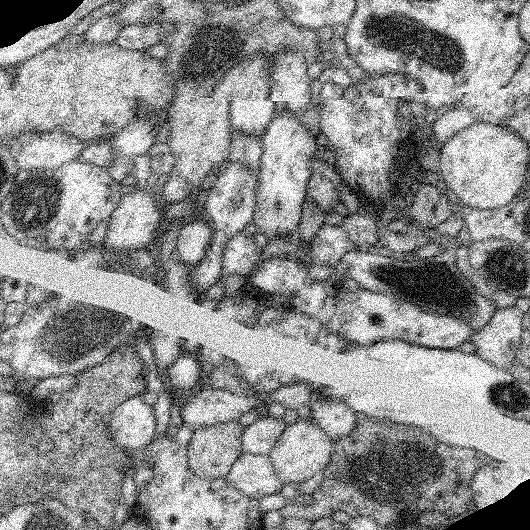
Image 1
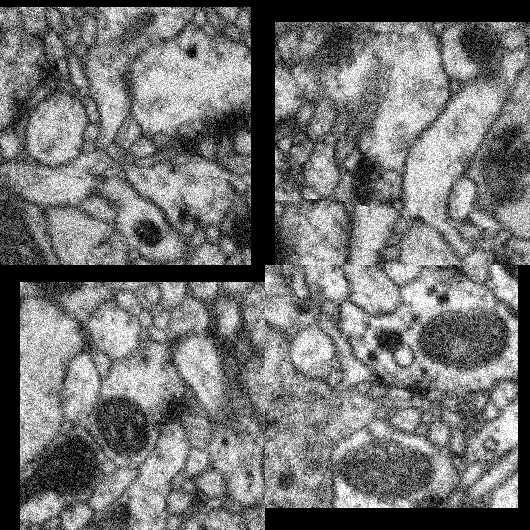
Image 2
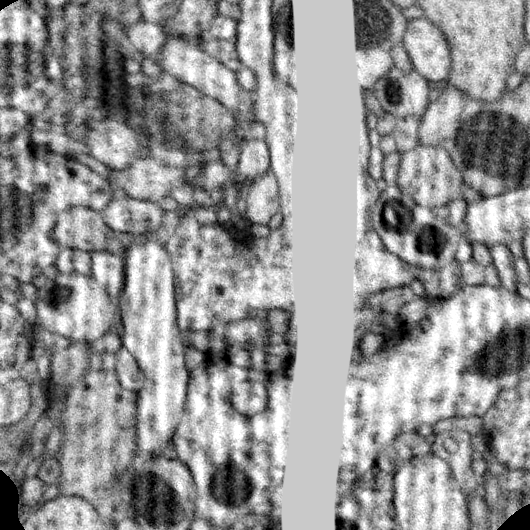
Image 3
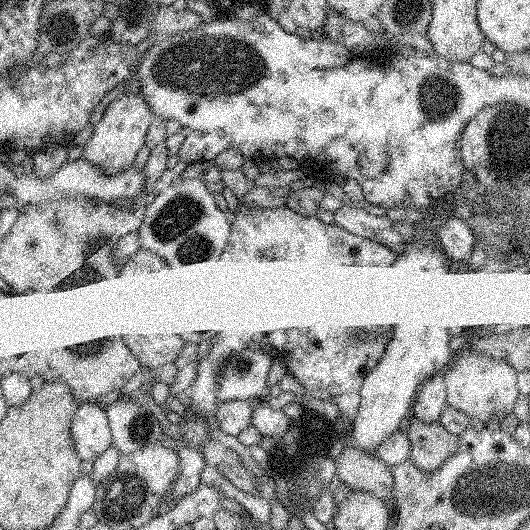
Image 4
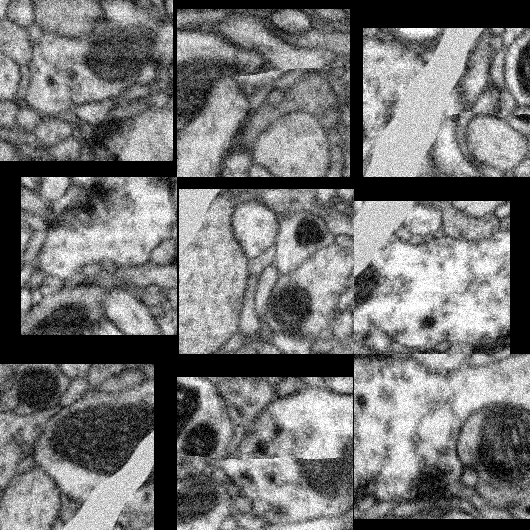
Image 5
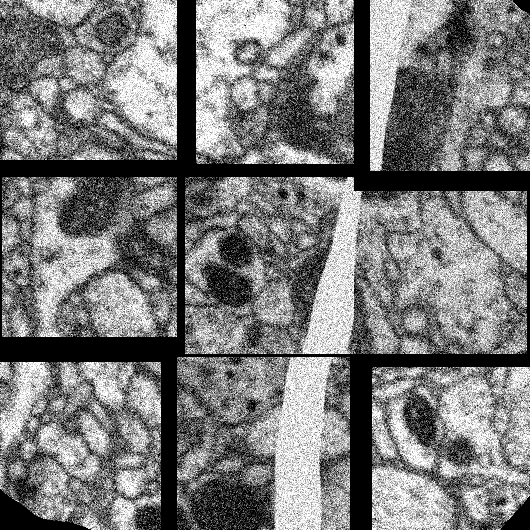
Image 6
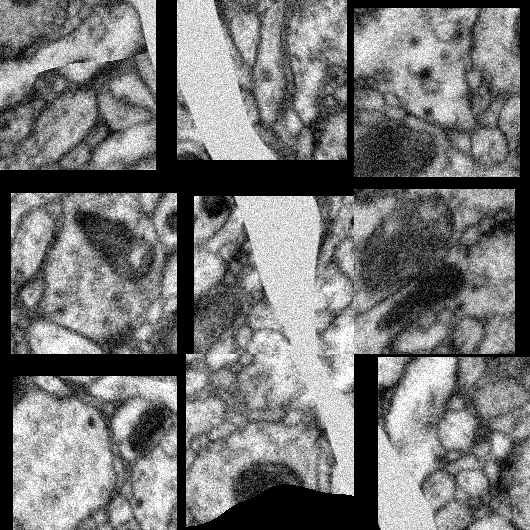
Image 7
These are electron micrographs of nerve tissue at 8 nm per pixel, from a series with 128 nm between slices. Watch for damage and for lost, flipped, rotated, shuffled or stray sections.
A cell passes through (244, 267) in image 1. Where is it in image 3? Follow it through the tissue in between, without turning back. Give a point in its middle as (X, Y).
(263, 199)

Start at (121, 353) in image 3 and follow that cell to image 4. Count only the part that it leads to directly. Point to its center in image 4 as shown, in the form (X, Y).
(453, 237)

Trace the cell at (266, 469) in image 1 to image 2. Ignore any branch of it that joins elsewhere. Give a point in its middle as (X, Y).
(398, 266)

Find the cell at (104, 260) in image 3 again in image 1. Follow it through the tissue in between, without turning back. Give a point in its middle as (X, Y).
(259, 436)

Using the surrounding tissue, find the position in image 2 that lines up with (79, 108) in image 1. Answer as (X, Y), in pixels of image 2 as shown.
(54, 346)

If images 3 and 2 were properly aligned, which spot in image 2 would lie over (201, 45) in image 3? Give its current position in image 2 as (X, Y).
(226, 454)

